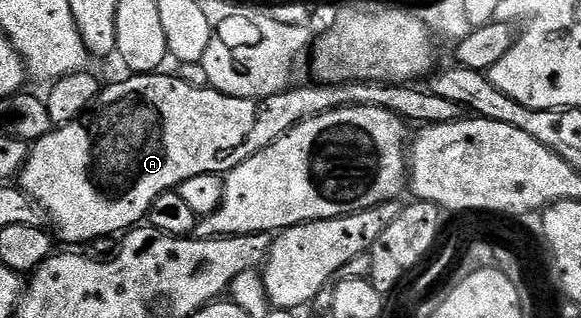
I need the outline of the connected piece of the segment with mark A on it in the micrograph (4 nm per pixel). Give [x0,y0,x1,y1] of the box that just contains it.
[19,74,463,243]

